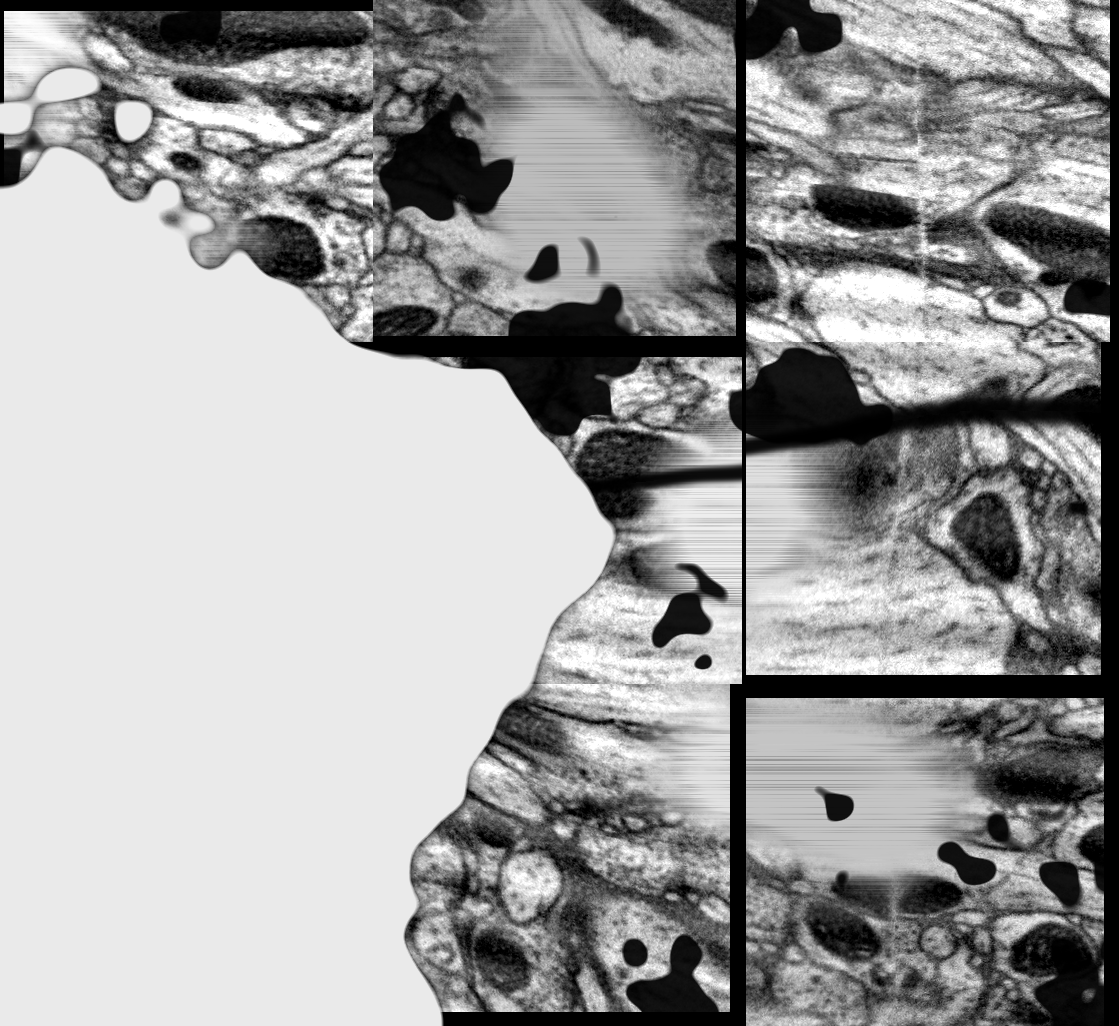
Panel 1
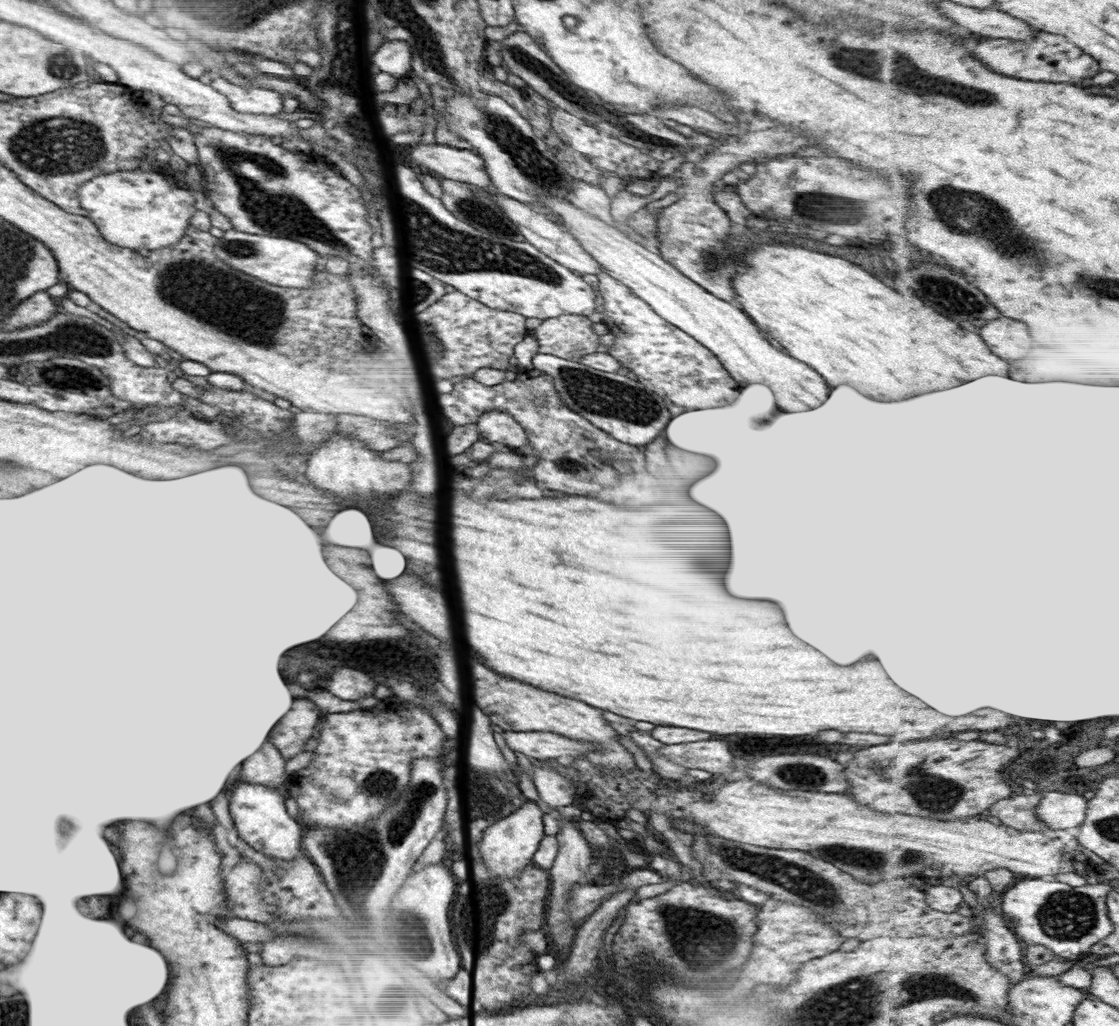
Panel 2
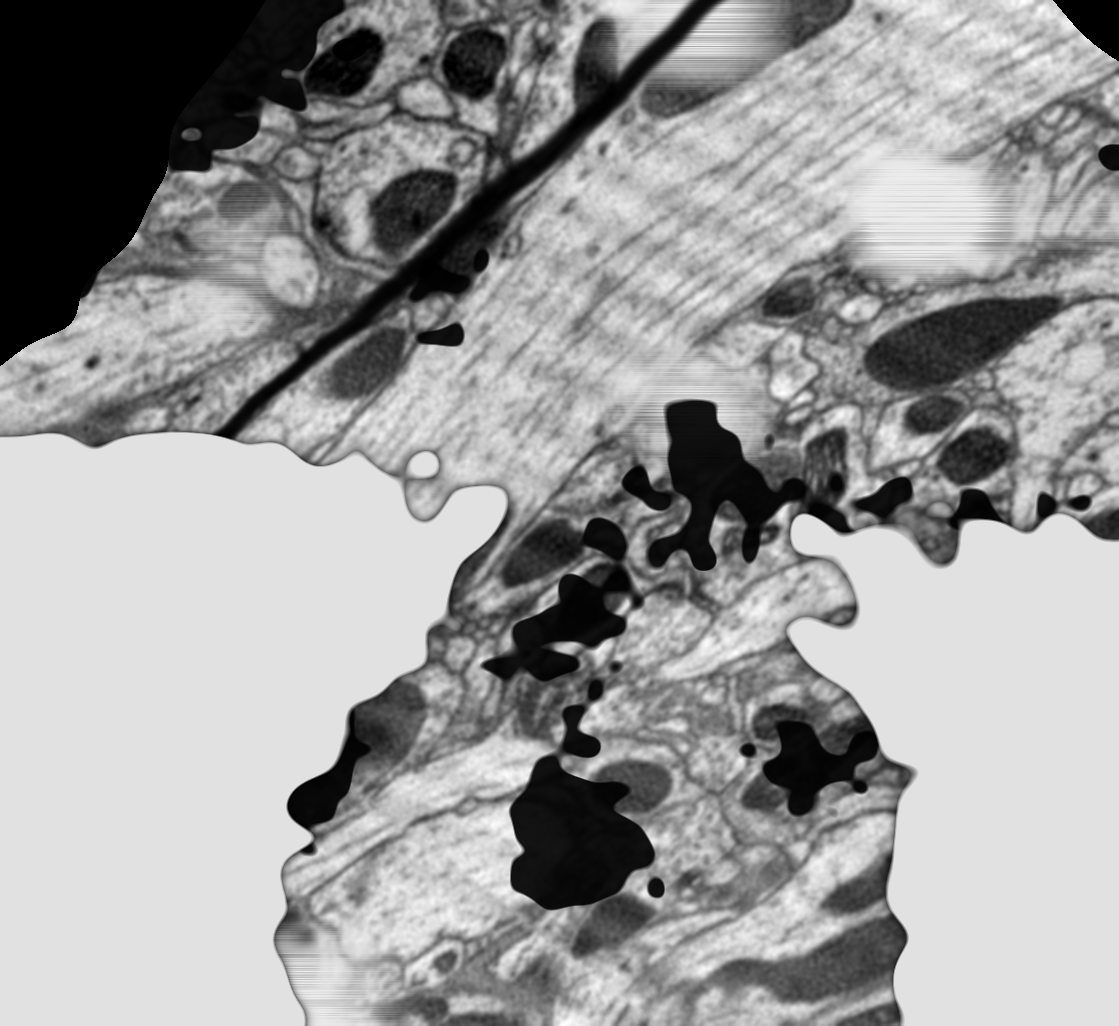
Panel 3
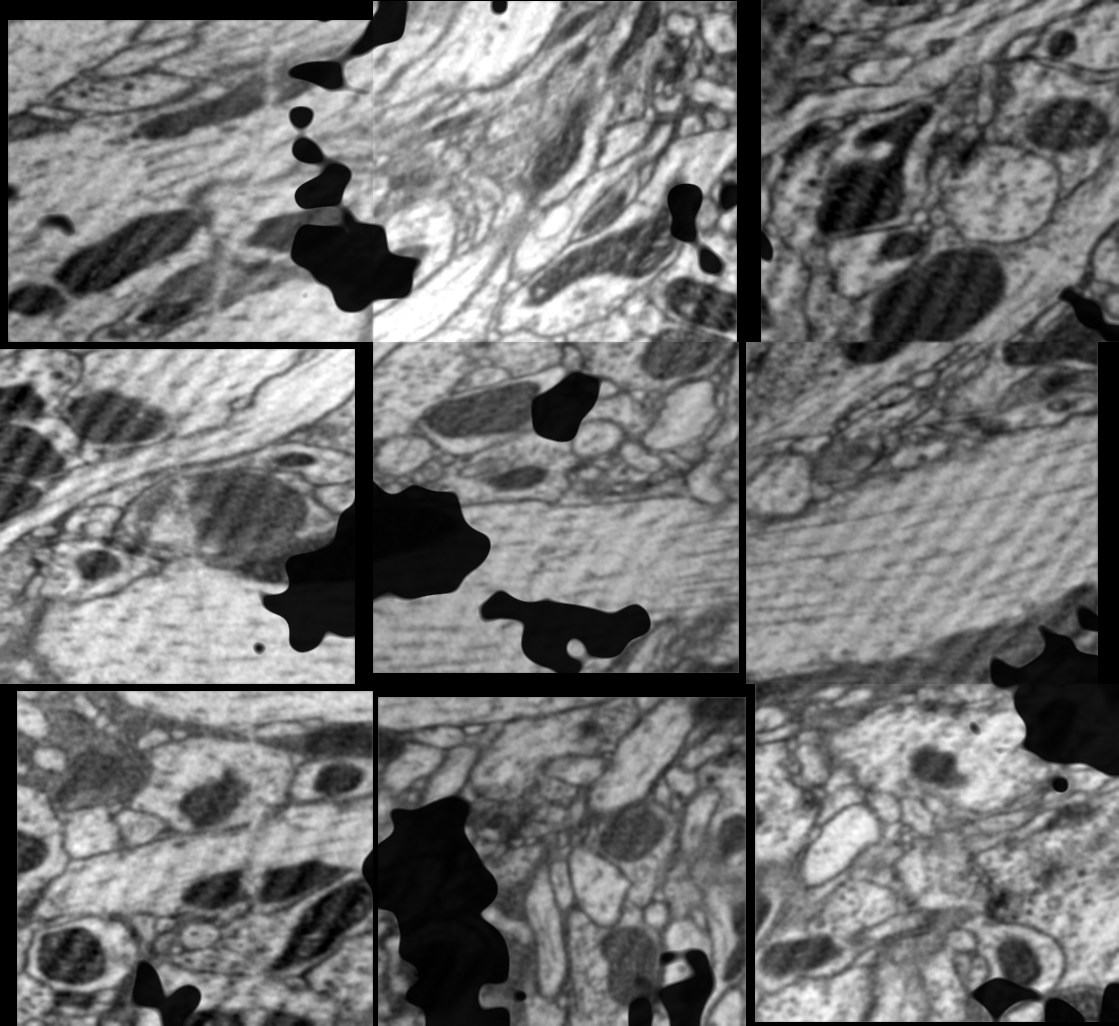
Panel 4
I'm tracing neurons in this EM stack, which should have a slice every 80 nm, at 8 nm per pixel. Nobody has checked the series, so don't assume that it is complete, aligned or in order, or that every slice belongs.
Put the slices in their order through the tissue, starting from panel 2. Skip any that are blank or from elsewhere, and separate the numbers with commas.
2, 4, 1, 3

